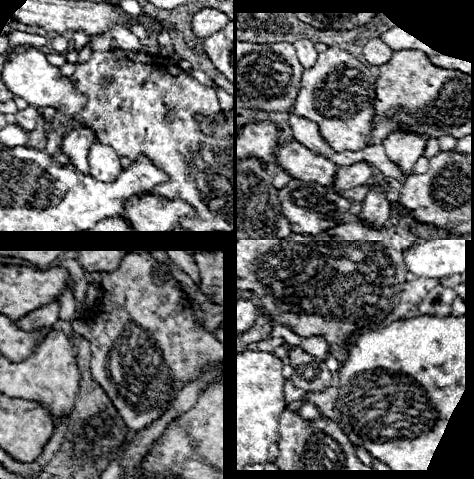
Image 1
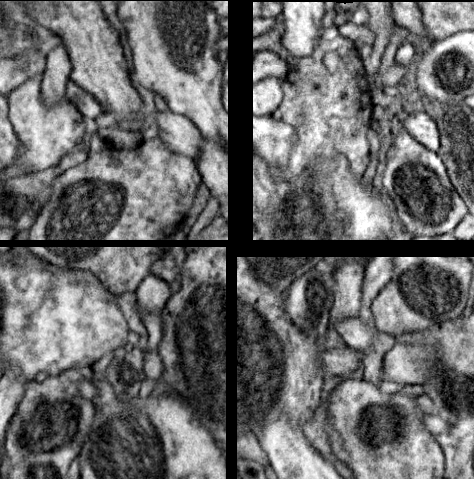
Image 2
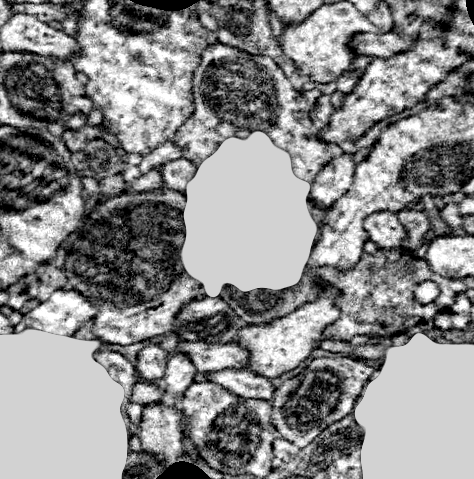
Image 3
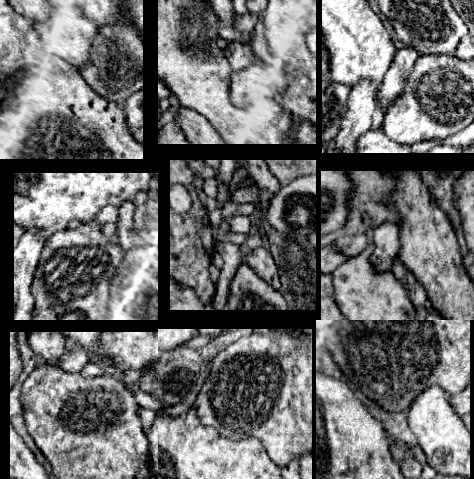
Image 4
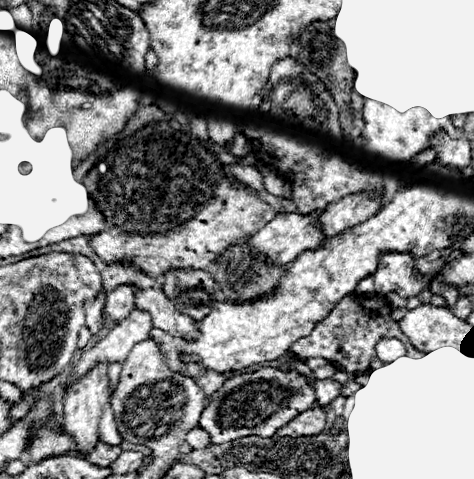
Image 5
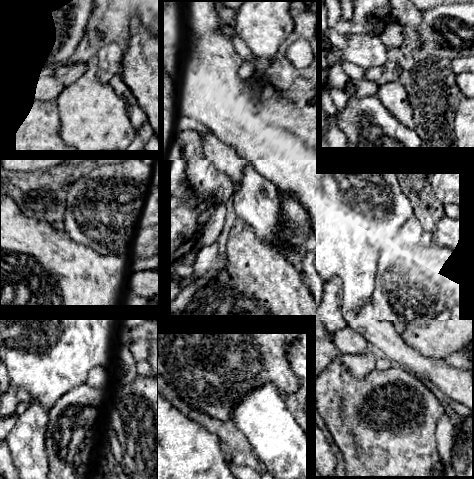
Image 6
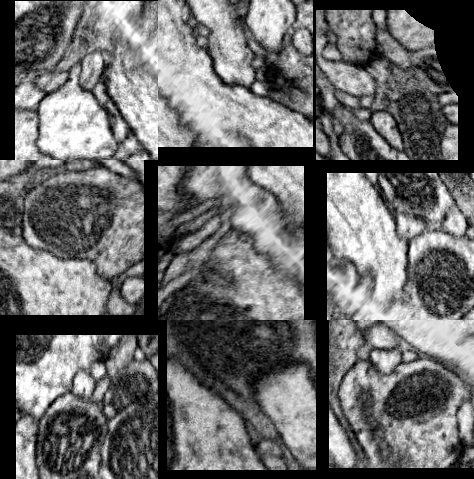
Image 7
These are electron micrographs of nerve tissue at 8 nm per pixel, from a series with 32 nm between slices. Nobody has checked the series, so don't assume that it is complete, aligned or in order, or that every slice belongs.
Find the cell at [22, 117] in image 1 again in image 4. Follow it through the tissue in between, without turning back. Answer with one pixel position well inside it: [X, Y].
[258, 4]

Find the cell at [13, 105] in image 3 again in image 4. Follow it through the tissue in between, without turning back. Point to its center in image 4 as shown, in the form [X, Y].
[69, 283]

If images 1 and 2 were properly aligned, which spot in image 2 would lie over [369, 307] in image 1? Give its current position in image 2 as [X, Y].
[208, 402]

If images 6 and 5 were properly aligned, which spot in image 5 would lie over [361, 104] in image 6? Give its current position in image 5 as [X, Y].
[312, 391]

